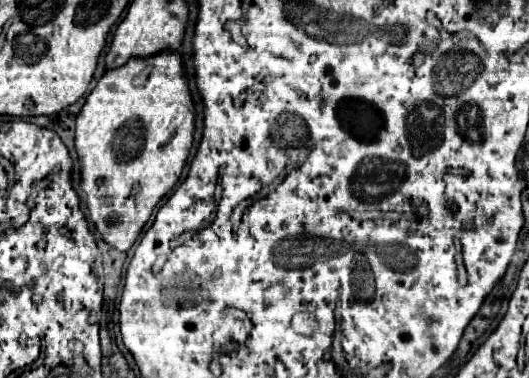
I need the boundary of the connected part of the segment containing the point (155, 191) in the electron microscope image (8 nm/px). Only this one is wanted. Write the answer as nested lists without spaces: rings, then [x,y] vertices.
[[[163,51],[159,55],[153,55],[149,59],[133,59],[129,61],[127,65],[119,67],[119,69],[113,69],[113,71],[107,71],[99,83],[95,85],[95,89],[89,93],[81,113],[77,115],[77,123],[75,123],[75,151],[77,151],[77,157],[79,157],[79,181],[81,181],[81,187],[83,187],[83,193],[87,197],[87,209],[91,213],[91,221],[95,225],[95,229],[101,233],[103,241],[125,253],[131,249],[131,245],[137,241],[141,229],[145,227],[147,219],[151,217],[155,205],[173,189],[173,185],[179,181],[181,177],[181,171],[187,163],[187,157],[189,157],[189,151],[191,151],[191,145],[193,145],[193,131],[195,131],[195,107],[193,107],[193,101],[191,101],[191,93],[189,93],[189,87],[187,87],[187,79],[183,77],[183,63],[181,63],[181,57],[179,53],[173,53],[173,51]]]

